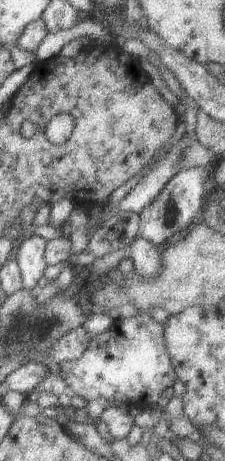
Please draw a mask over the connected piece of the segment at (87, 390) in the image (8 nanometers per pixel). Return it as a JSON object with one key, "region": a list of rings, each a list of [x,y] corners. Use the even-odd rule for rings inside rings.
{"region":[[[140,313],[129,319],[116,319],[107,330],[92,336],[89,347],[84,354],[73,361],[62,361],[58,364],[60,374],[72,395],[82,396],[88,402],[104,398],[112,406],[158,408],[166,406],[173,393],[177,374],[170,362],[170,355],[164,342],[165,324],[159,324],[147,313]]]}

